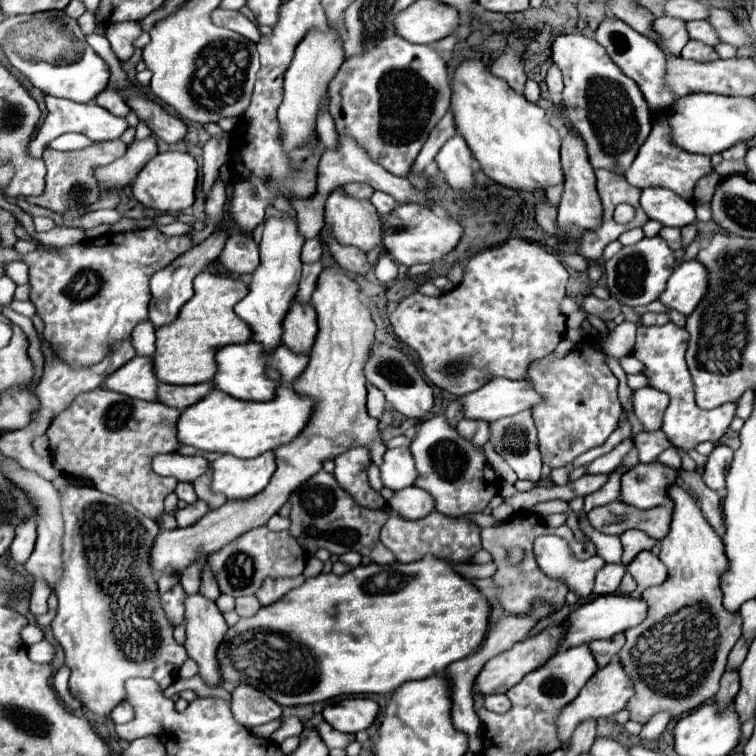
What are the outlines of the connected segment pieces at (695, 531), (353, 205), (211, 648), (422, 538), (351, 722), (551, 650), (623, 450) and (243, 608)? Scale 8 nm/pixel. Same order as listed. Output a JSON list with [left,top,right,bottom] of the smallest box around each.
[[619,483,743,724],[325,186,381,252],[185,594,227,688],[381,512,481,564],[323,698,377,734],[473,626,563,696],[587,438,633,474],[235,596,261,618]]

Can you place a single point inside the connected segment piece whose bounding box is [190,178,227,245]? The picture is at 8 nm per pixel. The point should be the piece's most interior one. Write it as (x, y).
(215, 205)

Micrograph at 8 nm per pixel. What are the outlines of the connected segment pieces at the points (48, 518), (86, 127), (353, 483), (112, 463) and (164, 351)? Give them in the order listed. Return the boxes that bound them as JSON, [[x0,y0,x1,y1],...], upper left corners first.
[[5,470,63,588],[27,96,127,158],[333,446,385,510],[47,388,179,518],[153,272,251,384]]

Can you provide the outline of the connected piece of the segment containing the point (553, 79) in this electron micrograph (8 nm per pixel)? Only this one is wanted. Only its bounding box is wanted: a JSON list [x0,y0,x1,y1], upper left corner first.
[545,64,563,96]

